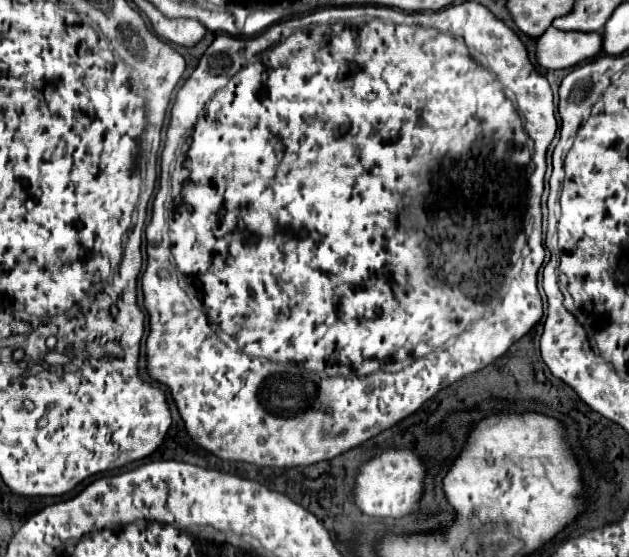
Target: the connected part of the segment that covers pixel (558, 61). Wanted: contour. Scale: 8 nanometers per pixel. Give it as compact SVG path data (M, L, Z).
M549 27L537 41L537 61L543 69L569 69L599 53L599 33L559 31Z

